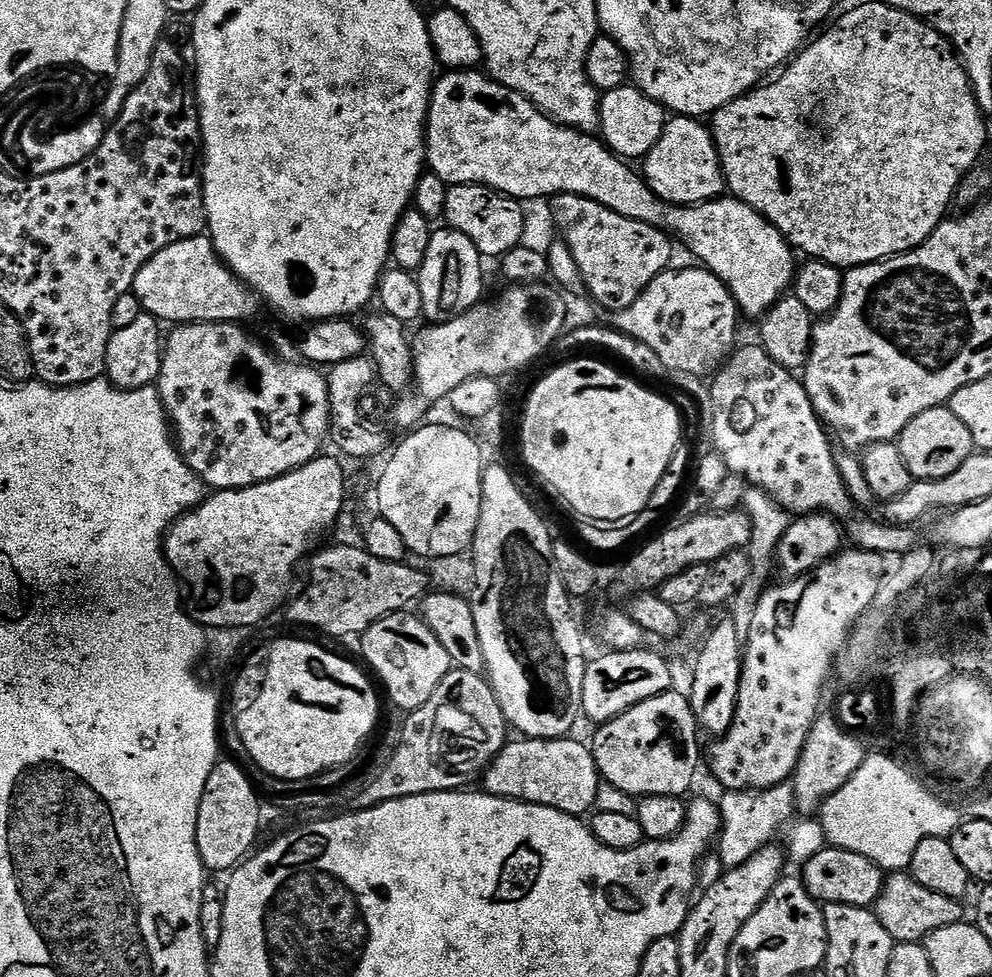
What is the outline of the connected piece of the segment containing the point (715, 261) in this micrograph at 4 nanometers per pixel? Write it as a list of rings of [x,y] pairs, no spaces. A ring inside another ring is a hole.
[[[448,70],[443,75],[432,86],[424,143],[427,167],[449,186],[483,184],[486,188],[503,192],[504,195],[521,202],[540,200],[543,196],[559,196],[561,192],[585,196],[614,210],[614,214],[622,214],[622,218],[634,218],[638,222],[646,222],[655,228],[667,230],[700,259],[697,261],[704,268],[728,287],[739,311],[745,317],[763,317],[764,313],[770,311],[793,287],[798,260],[795,260],[797,257],[792,245],[766,217],[746,206],[741,200],[721,198],[708,200],[704,204],[670,205],[656,197],[654,190],[650,190],[650,186],[645,184],[643,175],[637,169],[635,172],[632,169],[635,167],[629,161],[613,156],[603,139],[560,124],[522,94],[502,86],[483,71]]]

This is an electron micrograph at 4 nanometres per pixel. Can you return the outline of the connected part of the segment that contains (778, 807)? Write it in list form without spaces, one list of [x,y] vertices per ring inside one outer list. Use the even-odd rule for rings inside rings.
[[[785,782],[773,788],[752,789],[750,791],[725,791],[723,798],[719,799],[718,807],[720,810],[721,833],[718,837],[720,844],[720,858],[723,867],[736,868],[738,865],[745,864],[750,857],[756,855],[765,846],[771,845],[772,840],[788,823],[792,820],[792,815],[797,815],[796,796],[792,792],[791,783]]]

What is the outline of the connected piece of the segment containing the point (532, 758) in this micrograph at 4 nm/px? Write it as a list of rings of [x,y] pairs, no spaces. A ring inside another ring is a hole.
[[[512,738],[489,764],[482,777],[483,791],[503,800],[520,800],[584,818],[596,807],[602,777],[587,743],[562,740]]]

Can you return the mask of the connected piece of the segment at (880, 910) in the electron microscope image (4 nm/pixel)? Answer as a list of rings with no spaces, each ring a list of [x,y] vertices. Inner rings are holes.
[[[907,871],[893,872],[884,881],[884,889],[876,899],[874,911],[886,926],[893,941],[901,944],[923,942],[934,930],[942,930],[942,926],[954,926],[965,919],[965,905],[954,898],[946,898],[946,894],[934,894],[934,890],[926,890]]]

